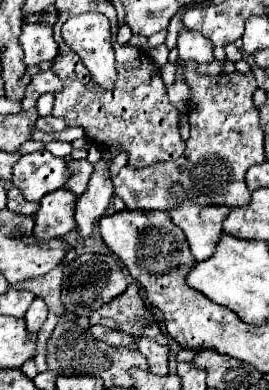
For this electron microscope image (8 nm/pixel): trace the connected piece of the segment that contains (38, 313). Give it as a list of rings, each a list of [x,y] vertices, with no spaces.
[[[35,298],[31,302],[27,314],[25,314],[25,326],[27,326],[29,334],[37,334],[41,330],[41,326],[43,326],[45,318],[47,318],[47,306],[45,306],[45,302],[41,298]]]

